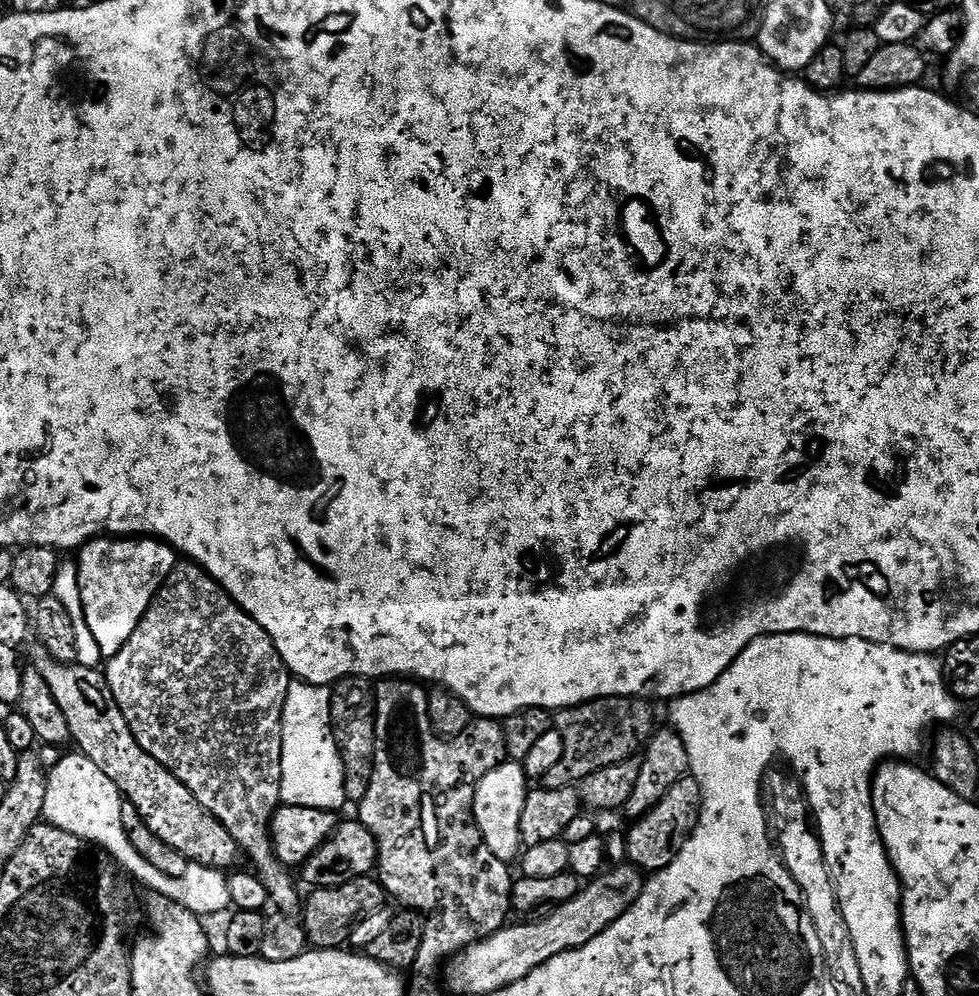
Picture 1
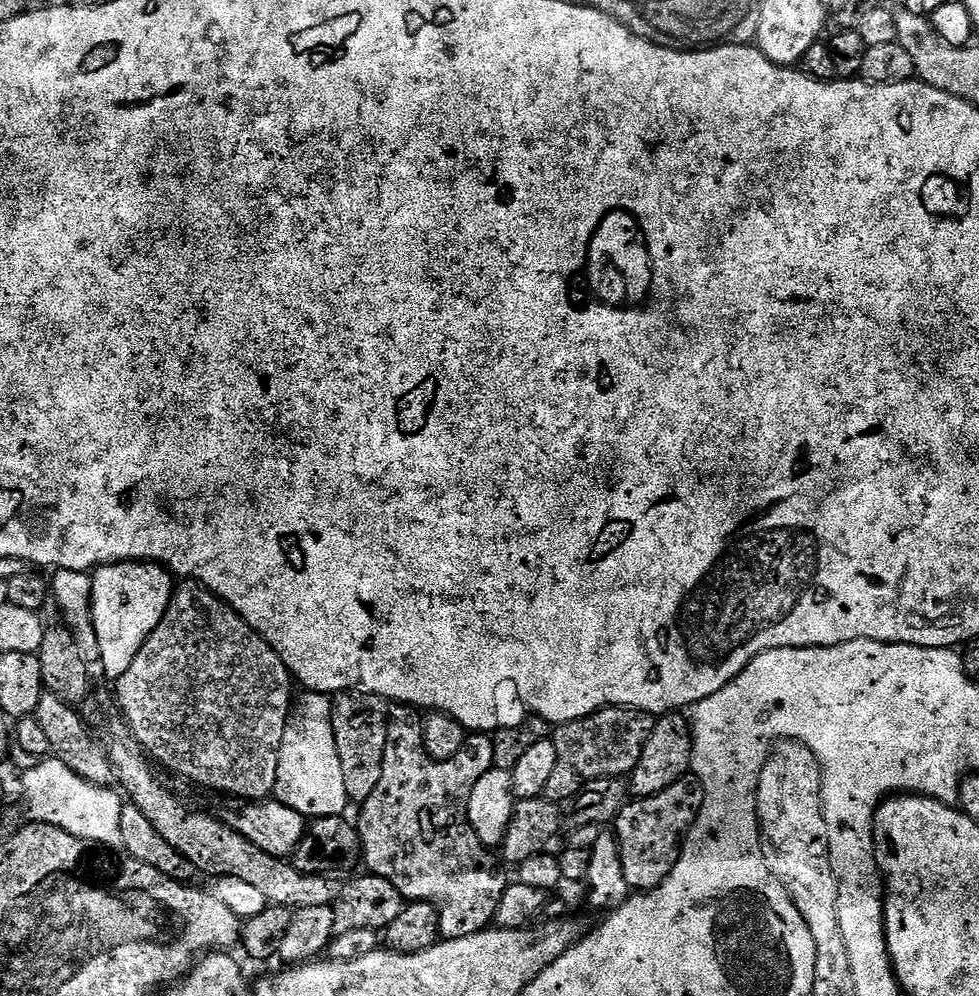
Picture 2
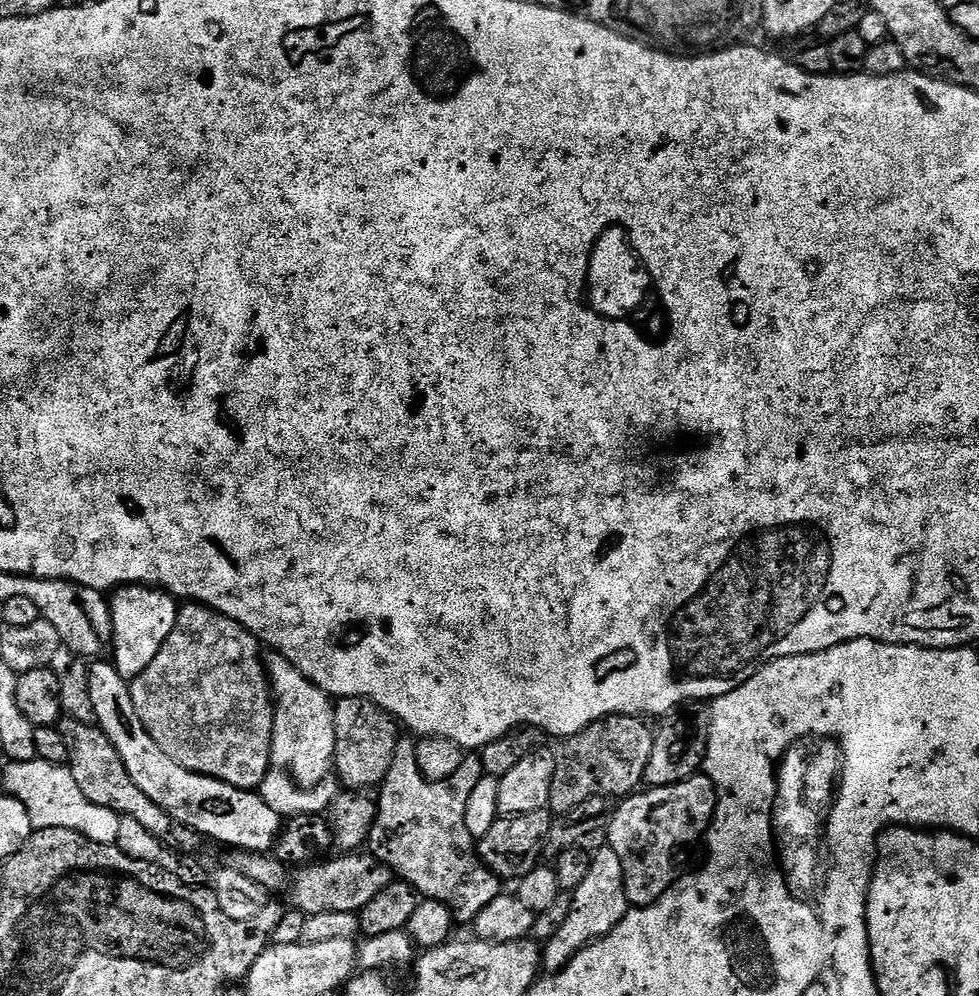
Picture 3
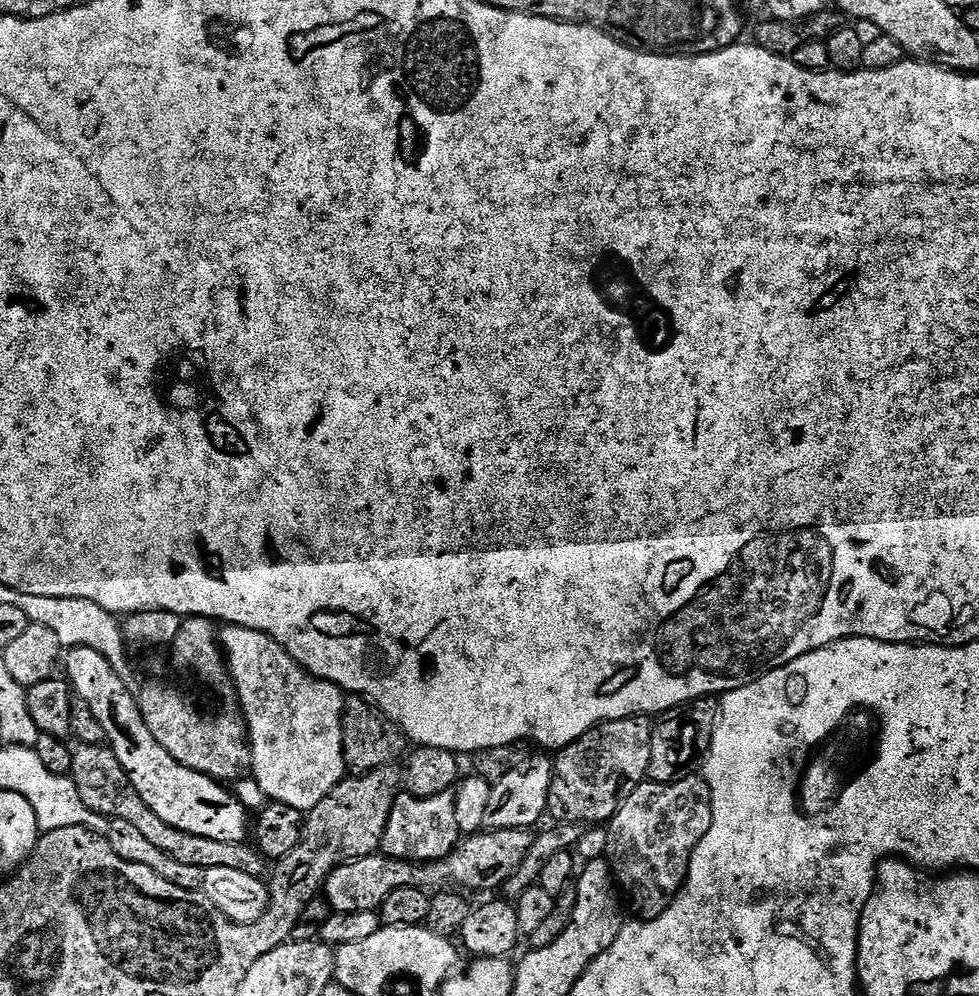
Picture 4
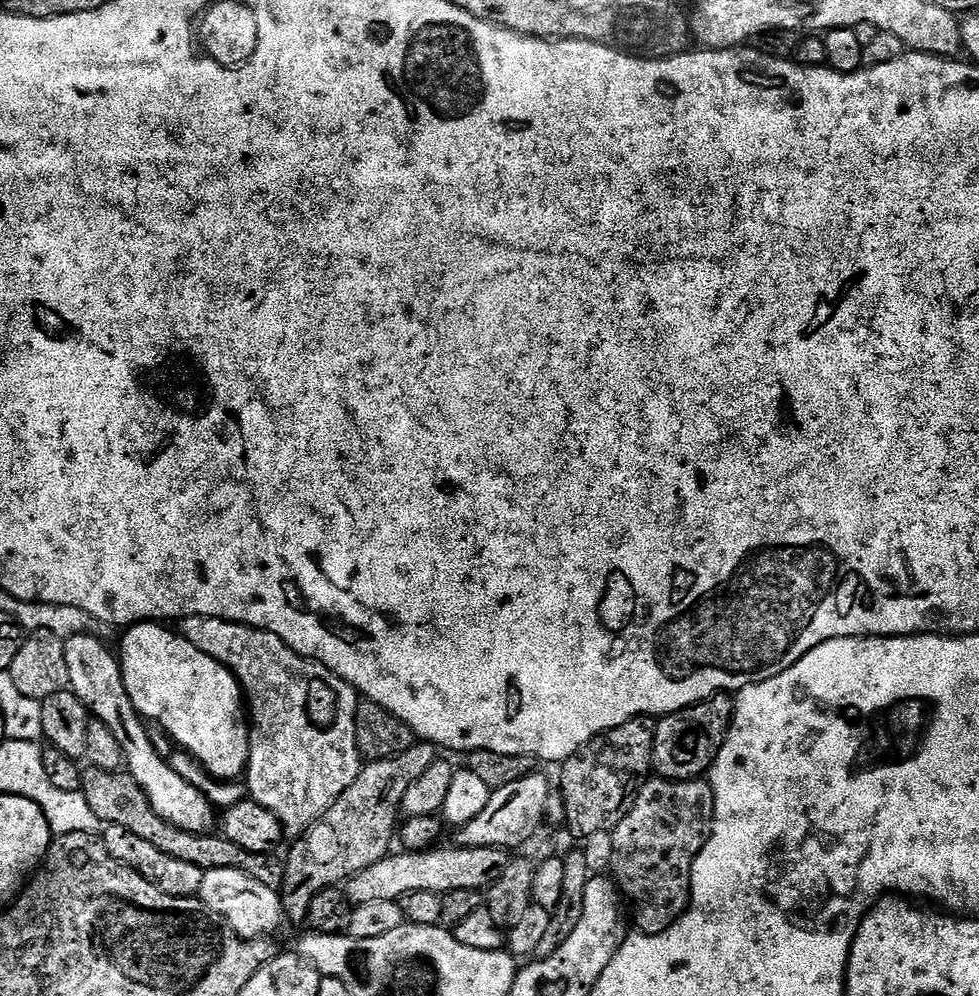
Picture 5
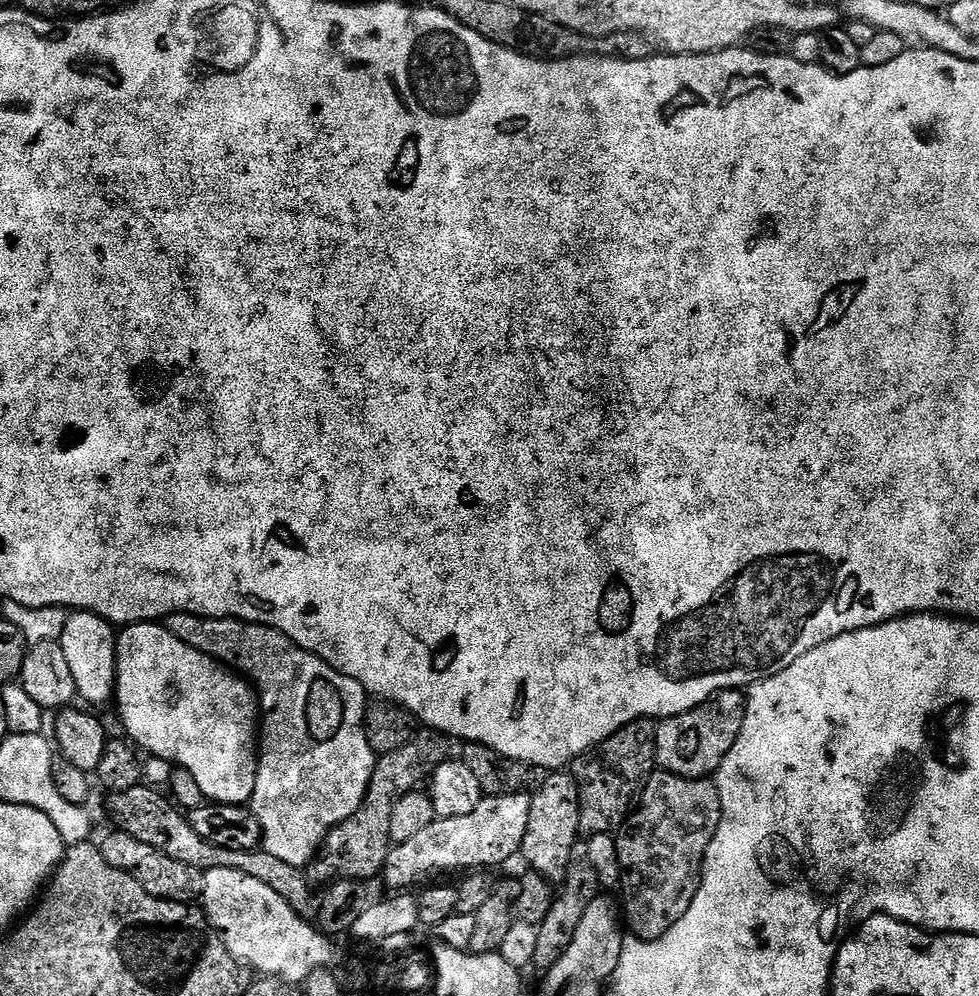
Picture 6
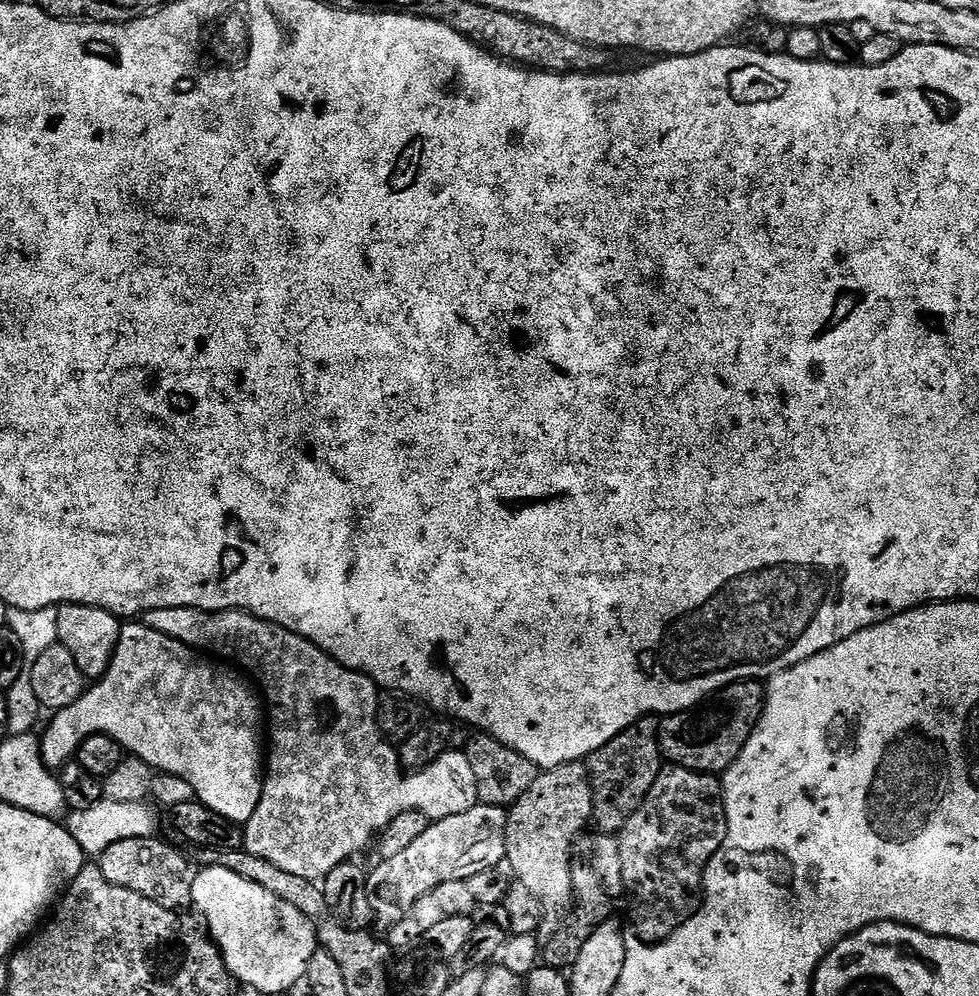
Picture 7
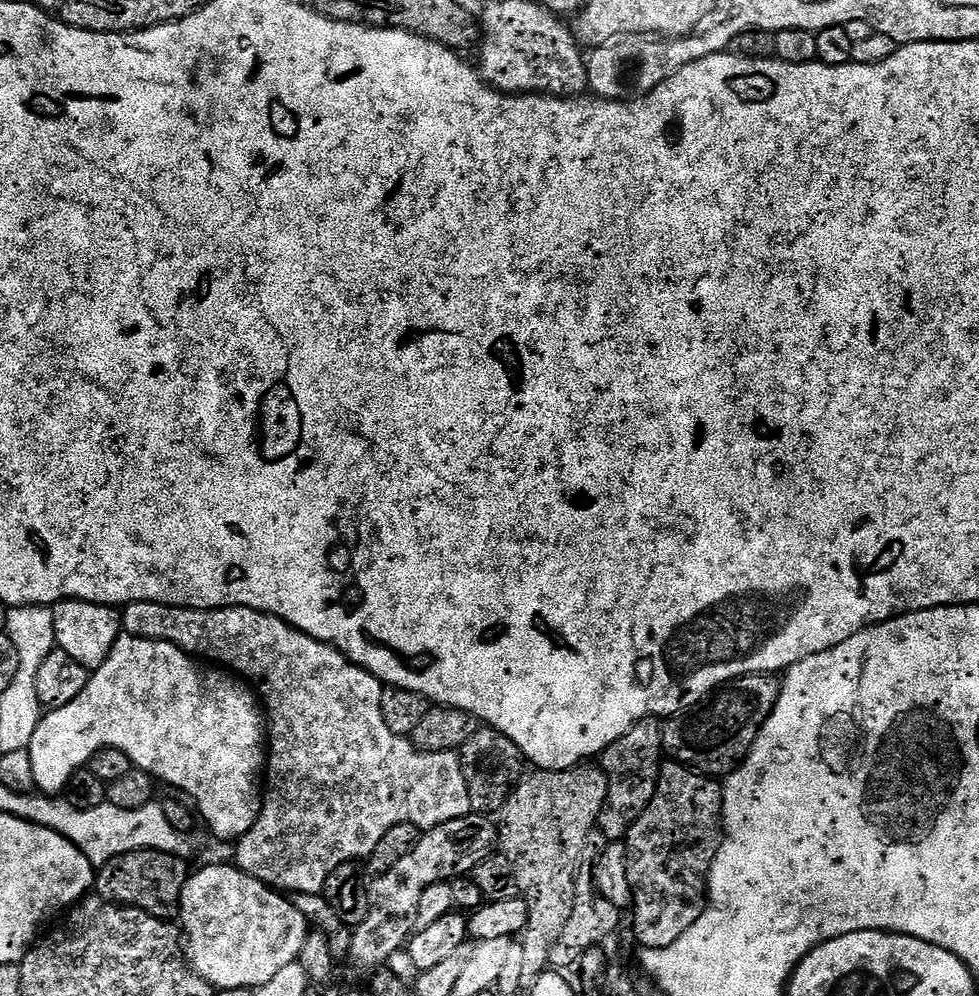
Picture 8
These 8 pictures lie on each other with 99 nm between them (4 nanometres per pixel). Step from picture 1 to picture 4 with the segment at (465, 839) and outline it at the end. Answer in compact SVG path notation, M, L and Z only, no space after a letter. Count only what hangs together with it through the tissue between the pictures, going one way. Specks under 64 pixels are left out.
M455 791L434 794L430 798L401 794L394 802L394 810L390 810L390 822L386 822L380 852L399 860L435 862L446 859L461 839Z

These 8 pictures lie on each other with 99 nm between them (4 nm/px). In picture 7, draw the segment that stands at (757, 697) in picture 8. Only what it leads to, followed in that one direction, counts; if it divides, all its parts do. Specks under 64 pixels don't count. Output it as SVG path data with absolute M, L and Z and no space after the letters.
M740 680L720 689L711 702L686 712L673 712L658 724L660 750L669 765L691 772L723 774L736 761L764 712L766 688L758 680Z

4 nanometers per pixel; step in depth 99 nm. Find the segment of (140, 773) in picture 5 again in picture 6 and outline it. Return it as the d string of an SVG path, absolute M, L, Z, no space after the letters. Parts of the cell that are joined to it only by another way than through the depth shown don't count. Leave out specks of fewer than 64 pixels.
M73 611L68 617L66 626L62 630L62 638L59 643L62 646L62 654L66 654L66 662L70 665L70 674L74 674L77 697L85 705L113 703L116 695L116 637L117 629L108 621L103 620L93 612Z

